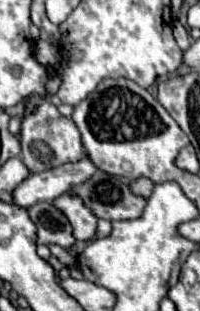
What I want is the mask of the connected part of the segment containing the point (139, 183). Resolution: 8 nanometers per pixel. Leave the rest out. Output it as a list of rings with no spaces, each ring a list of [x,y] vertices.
[[[137,178],[137,180],[131,184],[131,190],[133,190],[135,194],[139,194],[139,196],[149,198],[149,194],[151,194],[151,190],[153,190],[153,182],[147,180],[147,178]]]

